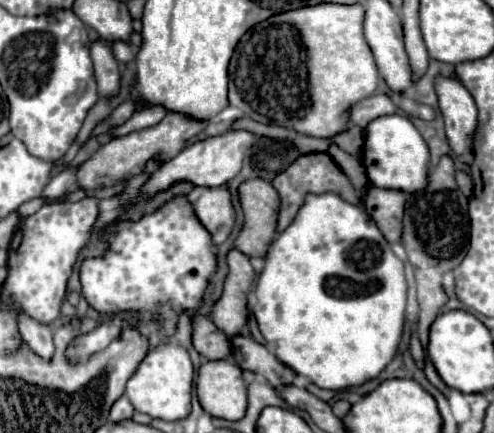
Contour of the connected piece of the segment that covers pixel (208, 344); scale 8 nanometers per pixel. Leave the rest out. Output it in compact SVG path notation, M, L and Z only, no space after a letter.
M193 315L191 341L193 341L193 347L205 359L225 359L227 355L231 355L227 335L223 331L219 331L209 317Z

